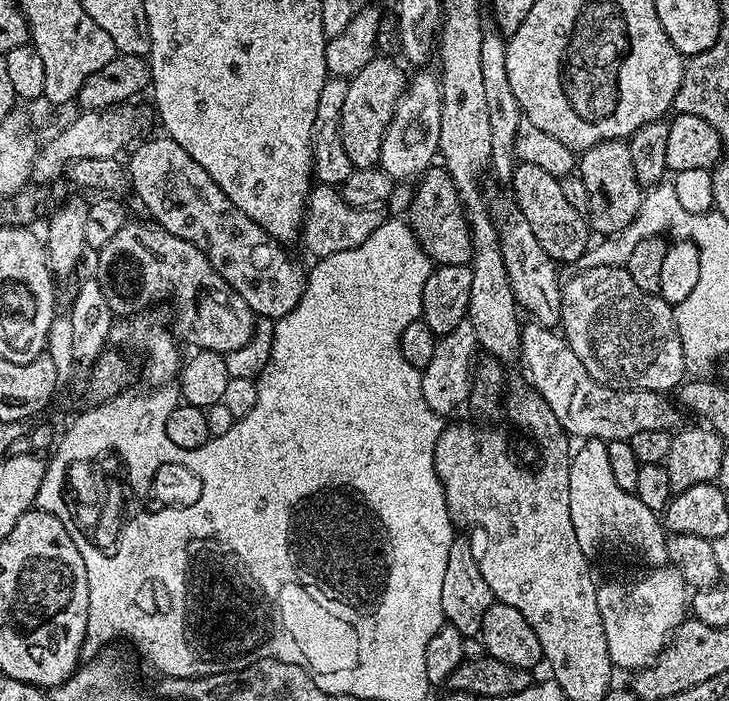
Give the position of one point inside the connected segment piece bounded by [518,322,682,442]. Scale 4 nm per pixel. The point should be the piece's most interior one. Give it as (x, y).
(584, 407)

